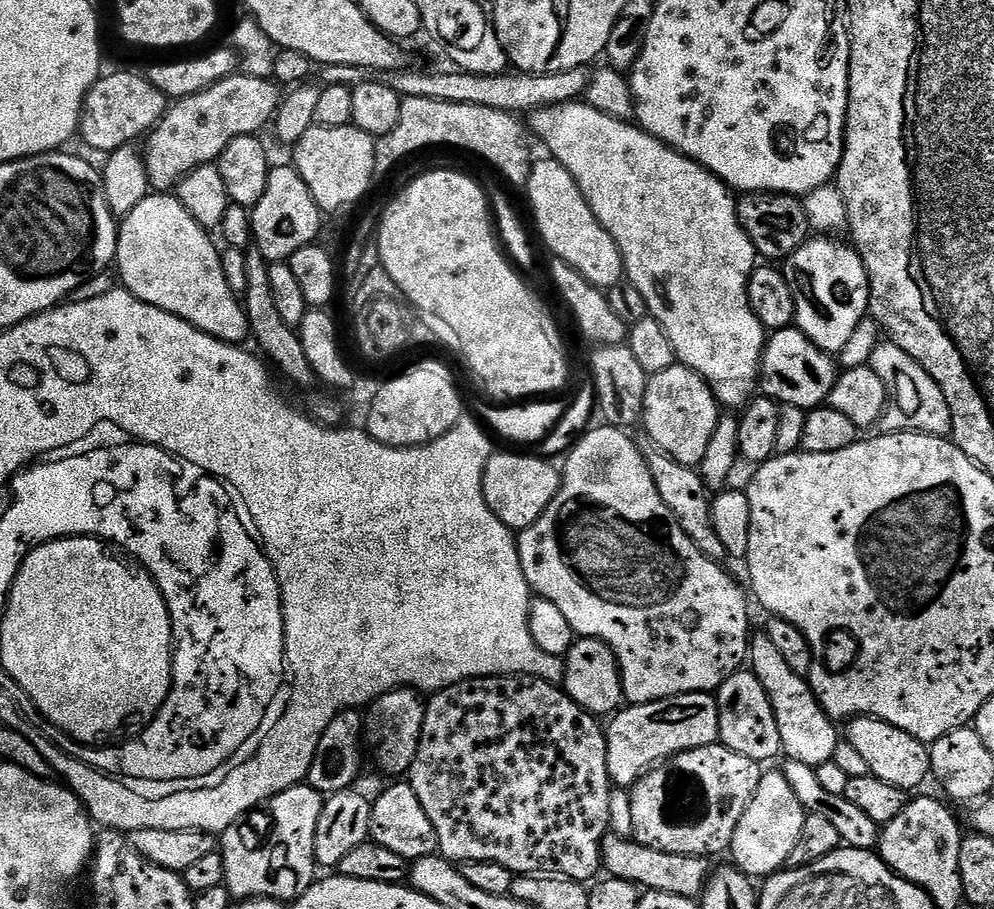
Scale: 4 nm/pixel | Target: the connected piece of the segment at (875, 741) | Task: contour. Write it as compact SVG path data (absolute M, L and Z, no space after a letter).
M853 716L847 721L846 727L848 727L847 744L854 746L854 750L858 750L858 755L866 762L869 773L882 778L882 782L890 782L890 786L913 790L912 788L918 787L924 779L929 779L932 770L932 754L925 741L914 738L906 734L906 730L898 730L898 726L890 726L890 722L882 722L873 716Z

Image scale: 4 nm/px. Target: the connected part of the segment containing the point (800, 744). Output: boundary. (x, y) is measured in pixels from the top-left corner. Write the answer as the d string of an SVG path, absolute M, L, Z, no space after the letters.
M767 631L753 635L750 640L747 659L750 671L762 682L762 690L766 690L766 698L770 698L770 706L774 706L774 722L778 722L778 738L780 751L787 759L802 762L813 770L832 760L834 750L842 743L842 736L836 733L837 721L822 710L811 684L805 677L794 674L790 666L782 658L782 653L768 637Z

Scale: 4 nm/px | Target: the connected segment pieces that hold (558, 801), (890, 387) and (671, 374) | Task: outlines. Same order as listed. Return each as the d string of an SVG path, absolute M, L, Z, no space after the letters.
M477 676L471 680L459 680L427 697L424 705L424 721L421 738L413 764L406 773L407 783L411 784L430 826L434 826L436 846L439 855L453 862L498 862L513 874L547 874L567 876L570 880L588 882L591 876L599 877L602 872L600 863L600 844L609 835L610 794L614 785L608 779L606 750L608 737L601 721L591 712L584 711L568 697L563 687L551 680L541 680L538 676Z
M881 342L874 350L870 367L886 386L888 401L878 425L884 434L894 432L924 432L928 436L947 437L952 431L950 406L942 394L940 384L926 374L926 370L906 350L891 342Z
M677 362L670 370L649 376L642 428L648 431L647 439L651 443L678 462L693 466L702 463L706 446L710 446L714 426L718 426L721 415L721 405L716 403L716 396L709 390L706 381L683 364Z

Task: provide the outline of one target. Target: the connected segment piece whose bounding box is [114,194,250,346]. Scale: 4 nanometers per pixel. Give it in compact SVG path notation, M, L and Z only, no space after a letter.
M149 194L145 200L138 202L138 206L134 206L134 210L130 210L128 216L119 221L114 268L118 273L119 283L142 302L158 306L222 342L240 346L250 336L248 314L241 297L230 290L221 253L218 248L216 252L208 236L211 235L201 224L194 222L186 206L182 206L175 195Z

